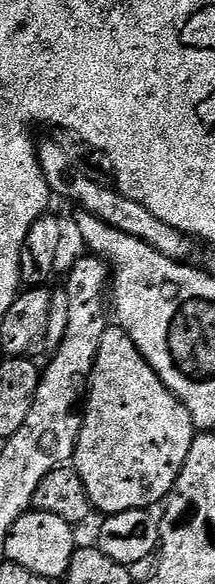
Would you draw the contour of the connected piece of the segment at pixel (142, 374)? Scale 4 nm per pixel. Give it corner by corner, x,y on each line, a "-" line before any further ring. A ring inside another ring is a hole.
117,324
107,328
104,332
104,340
100,340
100,352
94,365
94,377
90,383
90,393
82,419
82,431
78,437
78,447
74,453
74,461
72,463
80,476
80,480
84,480
84,488
90,497
91,507
95,511
103,510
103,515
109,516
120,512
128,512
129,510
150,510
154,508
157,502
158,505
165,503
166,499
170,497
170,490
180,476
180,468
184,468
184,460
188,460
188,448
192,448
192,440
195,433
196,427
188,408
184,408
181,400
164,385
160,380
160,376
156,376
156,372
146,363
144,356
136,348
136,344
132,344
128,332
124,332
121,326

